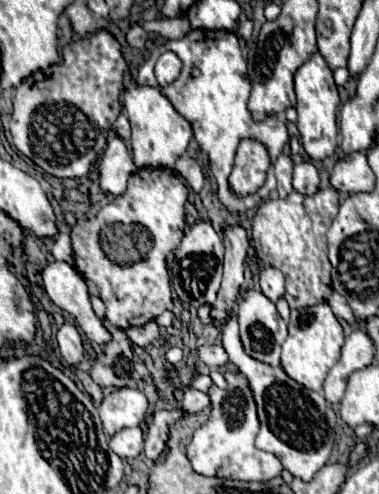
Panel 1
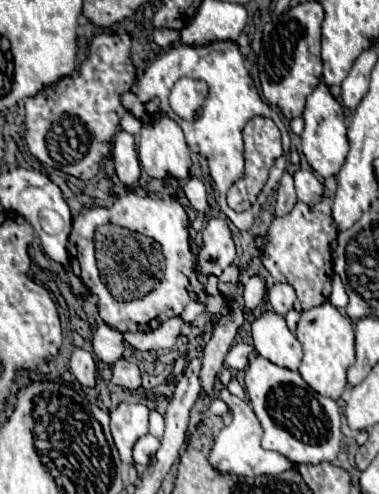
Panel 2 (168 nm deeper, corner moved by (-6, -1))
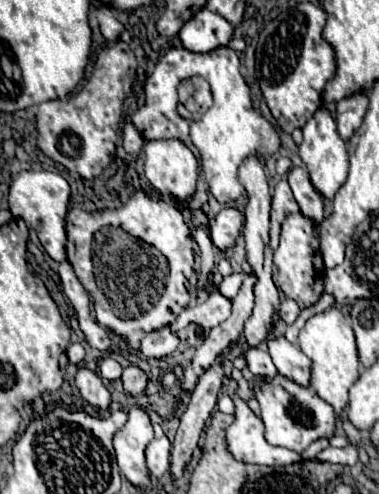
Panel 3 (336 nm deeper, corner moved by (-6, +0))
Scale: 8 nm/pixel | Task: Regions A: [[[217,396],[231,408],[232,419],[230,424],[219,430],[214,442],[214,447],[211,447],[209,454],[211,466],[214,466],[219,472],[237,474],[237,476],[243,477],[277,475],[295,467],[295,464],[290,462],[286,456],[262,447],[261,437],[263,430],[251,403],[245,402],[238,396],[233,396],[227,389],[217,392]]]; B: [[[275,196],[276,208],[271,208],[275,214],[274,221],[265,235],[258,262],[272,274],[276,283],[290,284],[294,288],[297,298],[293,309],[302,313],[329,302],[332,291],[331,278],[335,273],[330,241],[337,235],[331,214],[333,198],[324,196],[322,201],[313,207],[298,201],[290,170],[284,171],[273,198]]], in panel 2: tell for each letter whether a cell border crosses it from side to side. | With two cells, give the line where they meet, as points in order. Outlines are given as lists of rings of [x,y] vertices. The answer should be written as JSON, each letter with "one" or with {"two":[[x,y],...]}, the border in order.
{"A":"one","B":{"two":[[299,201],[288,213],[275,217]]}}

